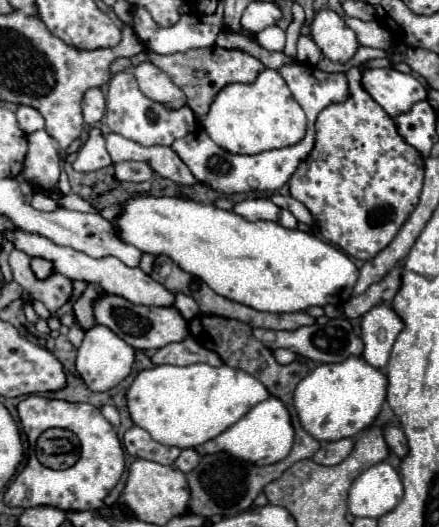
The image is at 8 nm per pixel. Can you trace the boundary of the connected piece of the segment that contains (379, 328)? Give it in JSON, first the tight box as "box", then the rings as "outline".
{"box":[361,304,403,370],"outline":[[[379,304],[373,310],[369,310],[361,318],[361,340],[365,344],[361,358],[379,370],[385,370],[391,348],[401,330],[403,322],[391,310],[391,306]]]}

